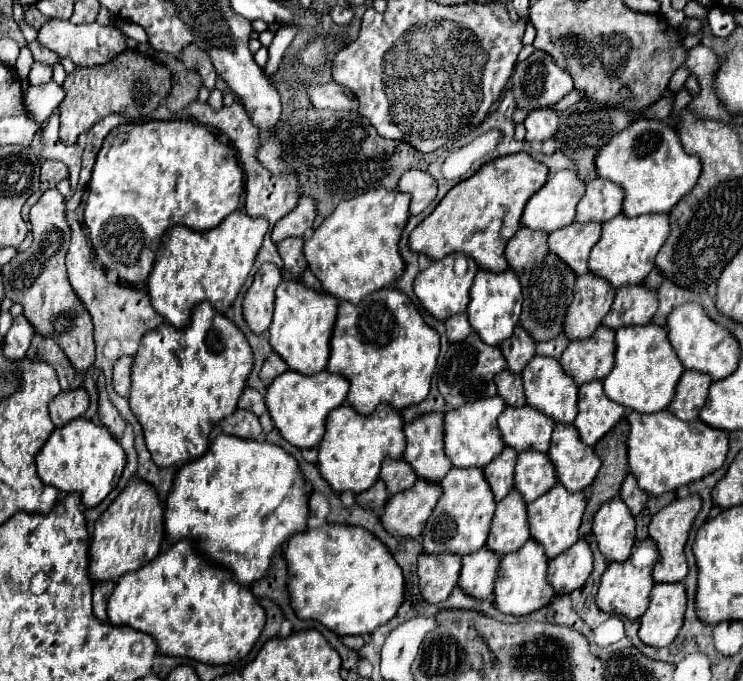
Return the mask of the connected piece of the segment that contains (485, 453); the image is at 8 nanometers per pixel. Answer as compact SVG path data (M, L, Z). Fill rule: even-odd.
M495 395L469 405L461 405L461 409L449 409L445 413L443 443L445 443L445 455L451 459L453 467L485 467L503 451L505 445L497 429L497 417L501 415L503 409L505 403L501 401L501 397Z

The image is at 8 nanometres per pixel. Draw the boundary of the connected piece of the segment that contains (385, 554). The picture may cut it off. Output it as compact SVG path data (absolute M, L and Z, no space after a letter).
M321 525L295 533L281 551L289 579L289 601L299 619L323 623L337 635L367 635L391 621L403 603L403 573L387 547L351 525Z

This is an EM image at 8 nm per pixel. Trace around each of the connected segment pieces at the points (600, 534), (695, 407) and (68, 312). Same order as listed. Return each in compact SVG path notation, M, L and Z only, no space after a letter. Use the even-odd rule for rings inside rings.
M619 497L601 505L593 521L593 535L607 561L627 561L635 541L635 519Z
M685 371L681 375L681 381L677 383L675 397L667 409L681 421L697 419L701 407L705 405L709 385L711 385L711 379L705 373Z
M47 189L41 199L31 207L31 231L33 245L17 253L5 267L5 295L13 303L23 305L23 315L35 325L35 333L57 341L65 351L77 371L87 371L95 361L95 343L93 343L93 321L85 305L79 301L75 291L69 285L65 273L65 253L71 239L71 229L65 219L65 201L57 189Z

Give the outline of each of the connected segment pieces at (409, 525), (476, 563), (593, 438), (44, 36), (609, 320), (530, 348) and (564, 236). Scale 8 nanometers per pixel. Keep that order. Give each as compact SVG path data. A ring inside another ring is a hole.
M417 481L411 489L391 495L381 513L383 529L393 537L417 539L441 495L439 485Z
M487 547L463 557L463 569L459 575L459 587L473 599L491 599L493 581L497 577L499 555Z
M589 381L579 387L579 413L575 429L585 445L595 445L605 433L609 433L625 413L625 407L611 401L603 393L601 381Z
M49 19L39 29L39 37L37 39L41 39L45 43L45 47L55 51L61 59L69 57L75 65L83 65L83 67L105 65L105 61L111 61L113 57L117 57L119 53L123 53L127 49L125 35L115 25L99 25L97 21L85 23L85 25L73 25L71 21Z
M645 285L617 289L611 311L605 315L603 325L609 329L647 325L657 311L657 293Z
M517 327L513 331L513 337L509 337L509 341L503 341L499 349L507 361L507 369L511 373L521 373L521 369L525 369L529 359L535 355L535 341L529 337L529 333L525 333L525 329Z
M571 223L549 235L549 251L557 255L575 275L587 273L587 259L593 245L599 241L601 223Z

